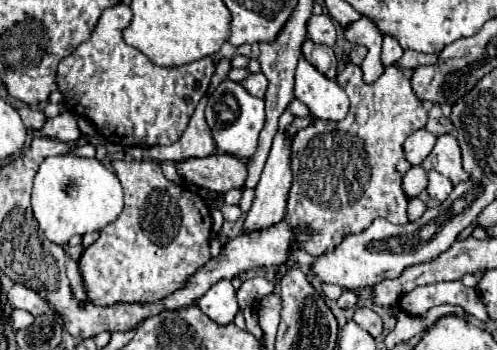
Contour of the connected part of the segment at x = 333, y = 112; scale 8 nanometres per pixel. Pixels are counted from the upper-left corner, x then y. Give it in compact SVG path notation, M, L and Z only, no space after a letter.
M302 55L294 75L294 95L312 115L328 121L342 121L348 113L346 91L326 75L320 75Z

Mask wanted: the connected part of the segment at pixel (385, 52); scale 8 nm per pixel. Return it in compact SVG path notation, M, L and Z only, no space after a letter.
M386 35L384 45L382 45L382 63L384 63L384 67L394 65L402 57L402 53L404 53L404 49L400 47L400 43L396 43L396 39Z

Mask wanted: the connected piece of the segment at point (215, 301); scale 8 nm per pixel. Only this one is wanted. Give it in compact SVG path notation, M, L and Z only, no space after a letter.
M222 279L220 283L214 283L200 299L198 307L216 323L226 325L232 323L238 303L236 303L236 291L228 279Z

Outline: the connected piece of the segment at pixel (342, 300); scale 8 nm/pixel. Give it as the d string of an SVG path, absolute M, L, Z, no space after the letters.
M344 289L344 293L338 297L338 307L342 307L344 311L346 309L352 309L352 307L356 307L358 305L358 295L356 295L356 291L352 291L352 289Z

